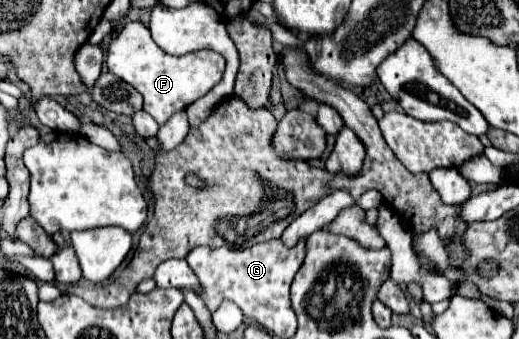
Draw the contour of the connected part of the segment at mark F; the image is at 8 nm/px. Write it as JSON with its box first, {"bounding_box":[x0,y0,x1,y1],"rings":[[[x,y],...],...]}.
{"bounding_box":[107,22,225,124],"rings":[[[129,22],[109,44],[107,70],[117,78],[131,84],[141,92],[145,104],[143,110],[149,112],[159,124],[167,122],[175,110],[187,108],[191,102],[205,96],[215,84],[221,82],[225,72],[225,58],[211,50],[201,50],[199,54],[169,56],[151,38],[149,28],[141,22]]]}

